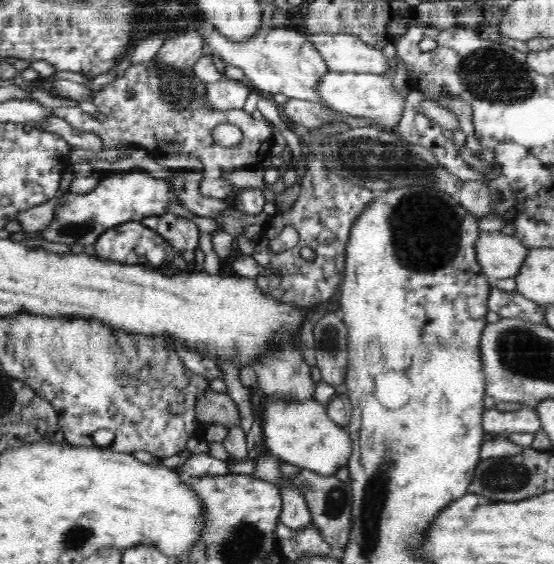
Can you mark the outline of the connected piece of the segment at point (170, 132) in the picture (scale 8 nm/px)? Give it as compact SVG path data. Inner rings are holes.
M156 60L143 62L137 66L129 66L129 70L116 79L113 83L105 85L97 92L95 105L100 110L99 115L85 114L80 107L74 108L58 108L54 111L55 117L67 121L75 130L88 132L90 134L99 135L103 139L105 149L115 149L119 145L136 144L138 148L146 149L153 156L173 155L173 154L189 154L195 156L197 160L203 164L202 173L205 174L203 182L199 184L199 192L201 196L206 198L222 198L231 196L236 189L228 182L223 180L223 174L232 173L243 168L258 166L267 154L269 148L275 144L273 142L273 126L269 126L263 120L255 120L253 116L249 116L247 112L232 111L232 112L215 112L210 110L205 90L206 83L203 80L199 81L192 70L176 71L170 69L157 69ZM219 124L234 124L241 129L243 140L231 148L221 146L215 142L212 137L212 130Z

